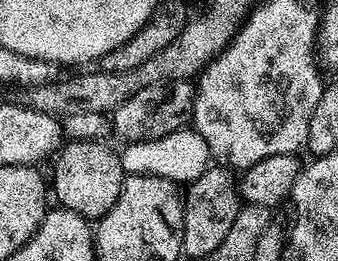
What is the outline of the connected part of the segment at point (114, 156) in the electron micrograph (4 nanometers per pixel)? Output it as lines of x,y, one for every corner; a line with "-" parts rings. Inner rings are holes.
99,139
72,140
61,147
54,163
56,163
56,169
53,170
52,176
50,172
50,188
54,193
55,203
59,207
83,216
89,222
99,222
108,213
110,206
118,202
126,173
120,161
120,152
112,149
108,142
101,142

